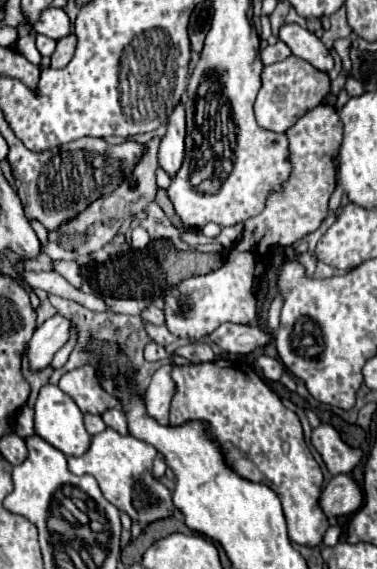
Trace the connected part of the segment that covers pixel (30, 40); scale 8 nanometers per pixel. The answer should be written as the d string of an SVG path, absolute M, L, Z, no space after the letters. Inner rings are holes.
M22 22L18 26L18 52L22 52L32 64L40 64L40 52L36 50L36 32L32 26Z

